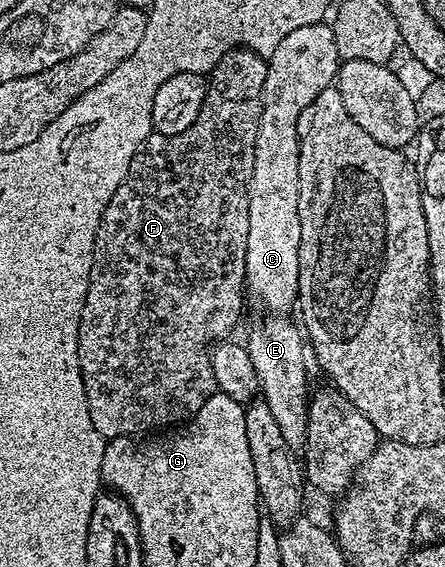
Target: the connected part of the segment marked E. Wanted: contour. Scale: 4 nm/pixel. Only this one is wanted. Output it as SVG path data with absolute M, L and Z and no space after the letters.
M271 316L268 322L257 326L249 334L247 349L251 356L253 373L259 381L259 394L271 408L271 416L275 416L287 444L298 452L304 451L307 440L307 420L309 419L309 374L305 371L305 354L301 351L303 334L291 323L279 316Z

